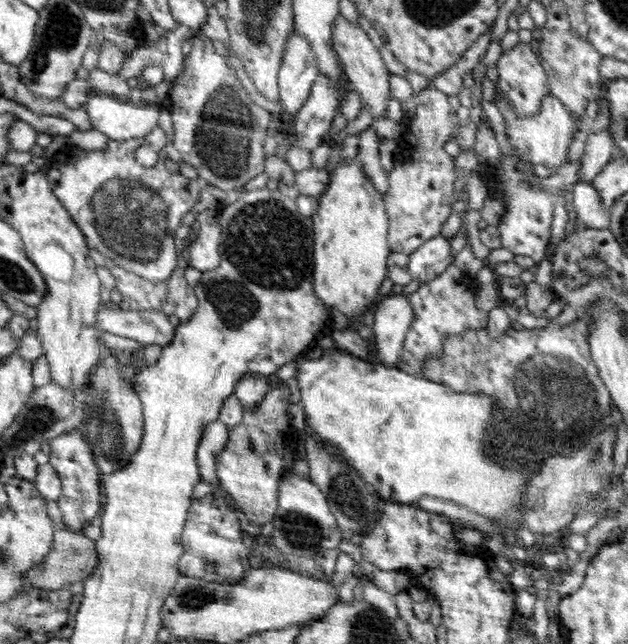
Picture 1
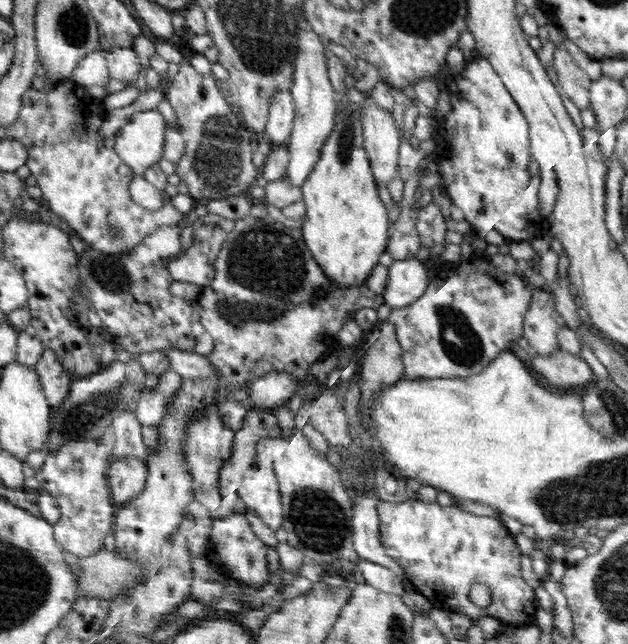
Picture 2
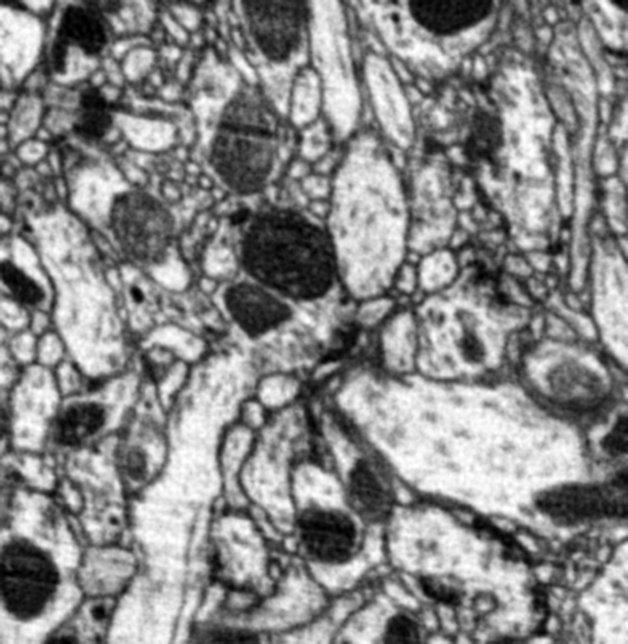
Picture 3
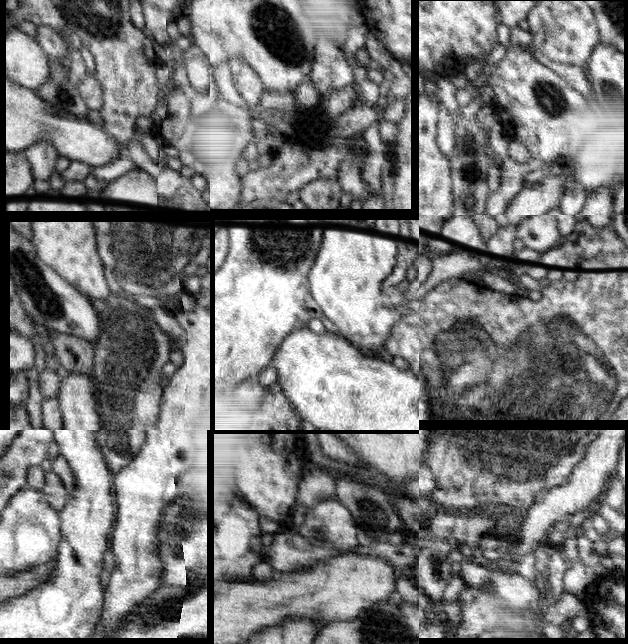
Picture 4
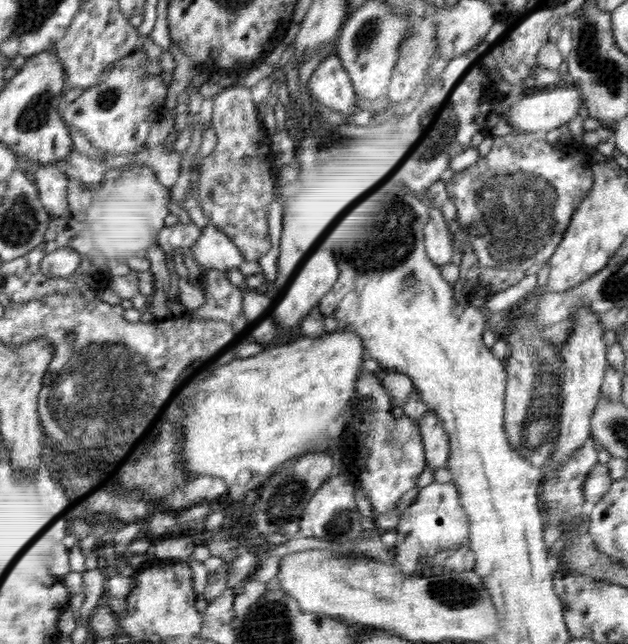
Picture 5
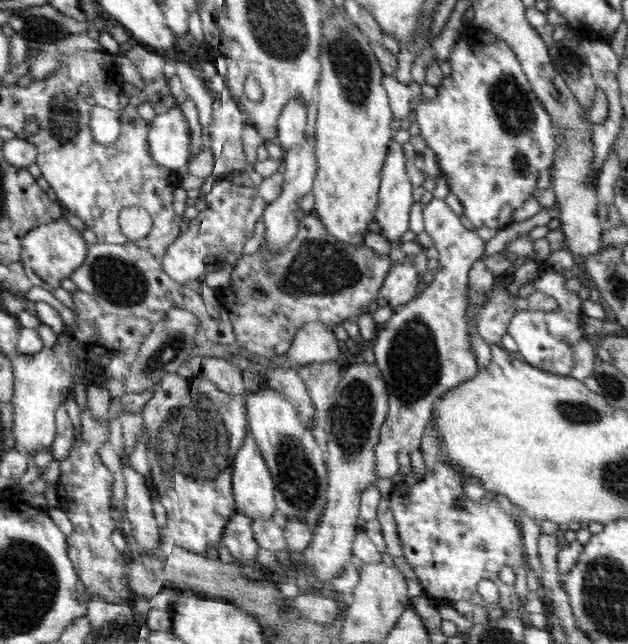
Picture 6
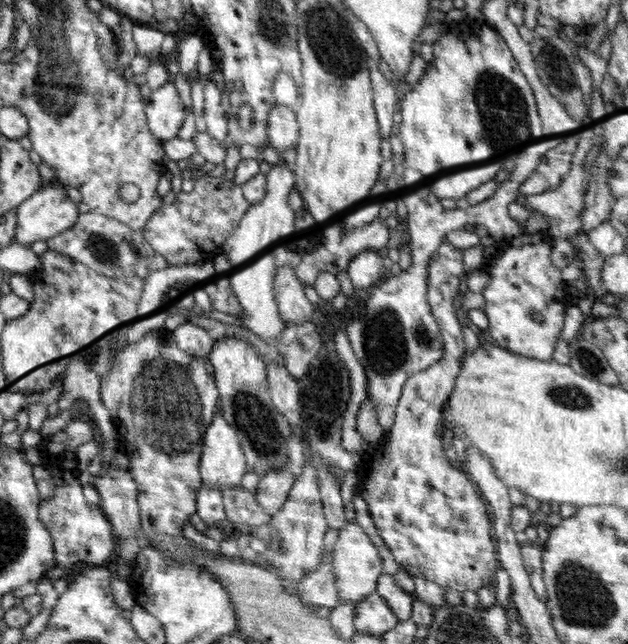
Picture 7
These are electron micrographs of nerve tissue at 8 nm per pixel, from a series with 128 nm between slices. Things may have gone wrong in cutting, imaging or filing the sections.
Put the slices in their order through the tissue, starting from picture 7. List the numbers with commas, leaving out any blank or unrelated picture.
7, 6, 2, 3, 1, 5, 4

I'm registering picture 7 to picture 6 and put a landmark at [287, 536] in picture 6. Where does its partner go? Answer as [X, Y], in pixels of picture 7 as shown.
[257, 510]

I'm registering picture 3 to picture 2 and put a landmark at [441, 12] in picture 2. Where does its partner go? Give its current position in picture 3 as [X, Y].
[463, 5]

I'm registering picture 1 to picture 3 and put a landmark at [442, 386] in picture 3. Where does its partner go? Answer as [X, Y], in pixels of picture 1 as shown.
[421, 384]

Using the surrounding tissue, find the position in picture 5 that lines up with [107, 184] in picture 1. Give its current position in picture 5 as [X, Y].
[542, 179]

